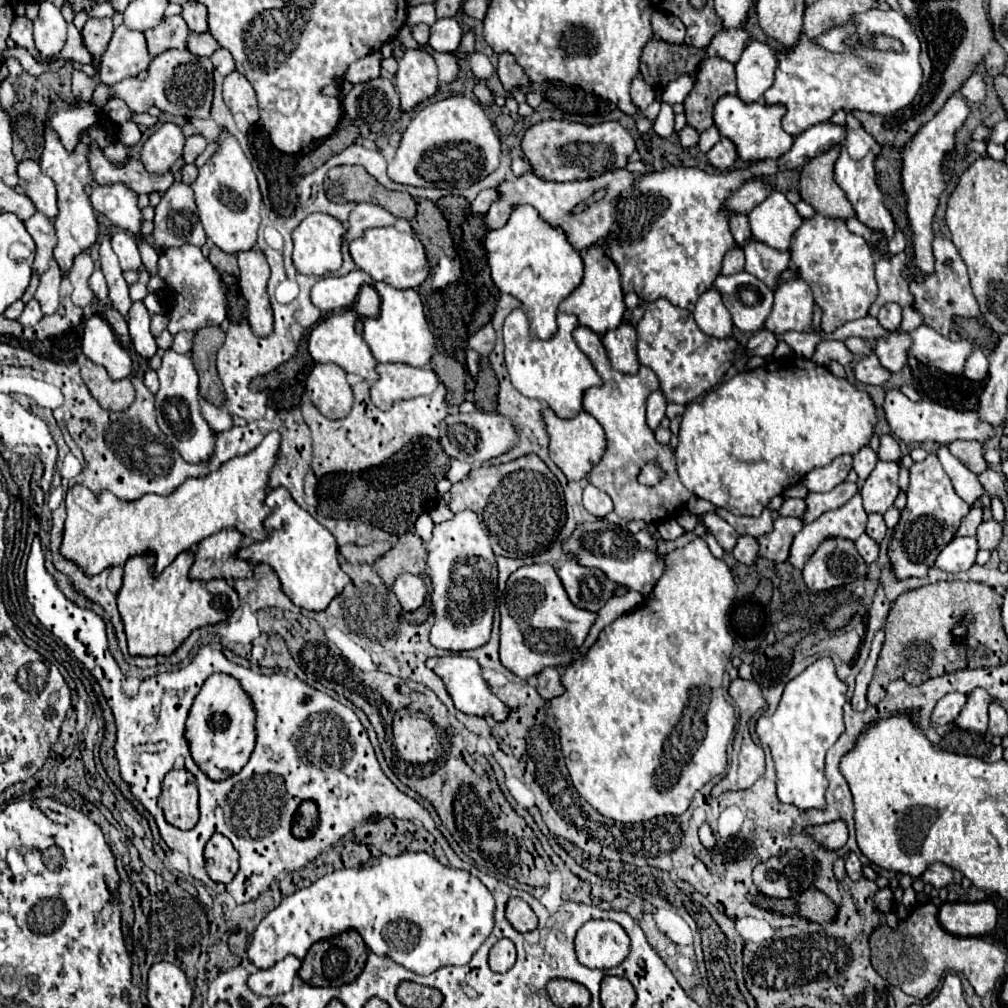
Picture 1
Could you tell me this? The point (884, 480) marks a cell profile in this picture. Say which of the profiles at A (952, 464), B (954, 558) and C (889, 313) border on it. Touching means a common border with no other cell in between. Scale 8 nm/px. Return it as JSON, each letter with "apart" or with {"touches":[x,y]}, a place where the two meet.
{"A":"apart","B":"apart","C":"apart"}

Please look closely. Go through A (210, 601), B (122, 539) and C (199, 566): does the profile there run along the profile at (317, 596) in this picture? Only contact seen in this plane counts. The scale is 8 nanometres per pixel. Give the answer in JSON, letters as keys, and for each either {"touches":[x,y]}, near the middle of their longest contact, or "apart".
{"A":"apart","B":{"touches":[264,520]},"C":{"touches":[241,558]}}

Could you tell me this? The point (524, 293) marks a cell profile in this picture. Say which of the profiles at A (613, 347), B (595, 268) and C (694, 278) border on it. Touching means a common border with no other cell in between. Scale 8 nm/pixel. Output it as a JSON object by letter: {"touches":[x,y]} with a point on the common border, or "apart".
{"A":"apart","B":{"touches":[578,285]},"C":{"touches":[541,219]}}

